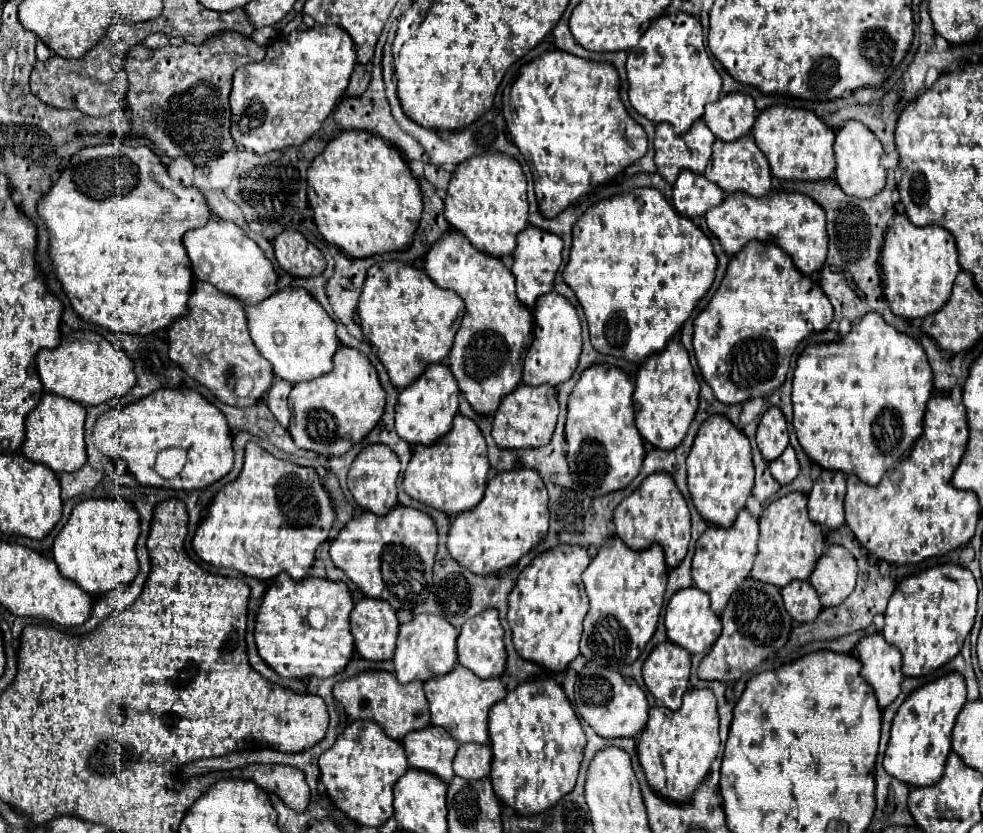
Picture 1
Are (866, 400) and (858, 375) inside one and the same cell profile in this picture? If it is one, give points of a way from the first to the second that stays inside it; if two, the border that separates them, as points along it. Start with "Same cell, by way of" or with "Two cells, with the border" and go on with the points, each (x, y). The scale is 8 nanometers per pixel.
Same cell, by way of (867, 387)

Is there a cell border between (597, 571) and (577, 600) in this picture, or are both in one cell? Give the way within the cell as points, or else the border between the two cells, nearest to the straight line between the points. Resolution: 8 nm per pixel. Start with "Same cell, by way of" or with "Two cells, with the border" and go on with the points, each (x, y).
Two cells, with the border (580, 654), (579, 644), (583, 633), (583, 620), (589, 611), (589, 597), (586, 593), (586, 588), (583, 586), (581, 576), (588, 568), (591, 559)

